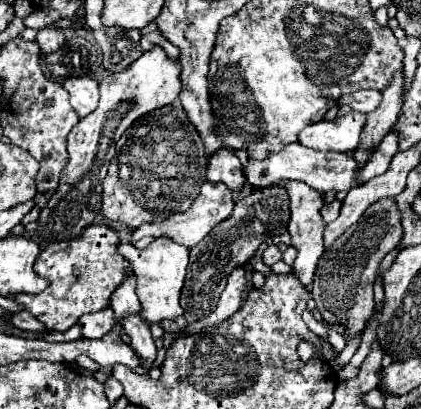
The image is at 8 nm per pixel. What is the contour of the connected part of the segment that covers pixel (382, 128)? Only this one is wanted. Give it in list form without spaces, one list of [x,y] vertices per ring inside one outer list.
[[[398,71],[394,75],[392,83],[382,91],[384,99],[382,99],[380,107],[366,115],[368,119],[366,119],[366,129],[364,129],[364,135],[362,135],[362,143],[354,151],[354,159],[358,159],[358,163],[364,163],[368,159],[372,149],[380,143],[380,139],[396,123],[398,113],[402,109],[402,101],[400,101],[402,85],[404,85],[404,75],[402,75],[402,71]]]

